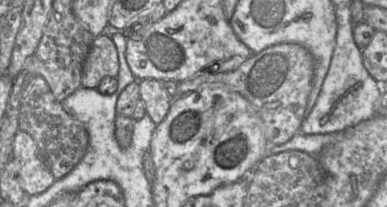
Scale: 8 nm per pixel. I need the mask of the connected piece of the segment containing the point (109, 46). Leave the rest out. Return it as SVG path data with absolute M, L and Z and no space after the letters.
M111 36L95 37L84 61L81 86L97 89L105 77L117 77L118 73L118 51Z

